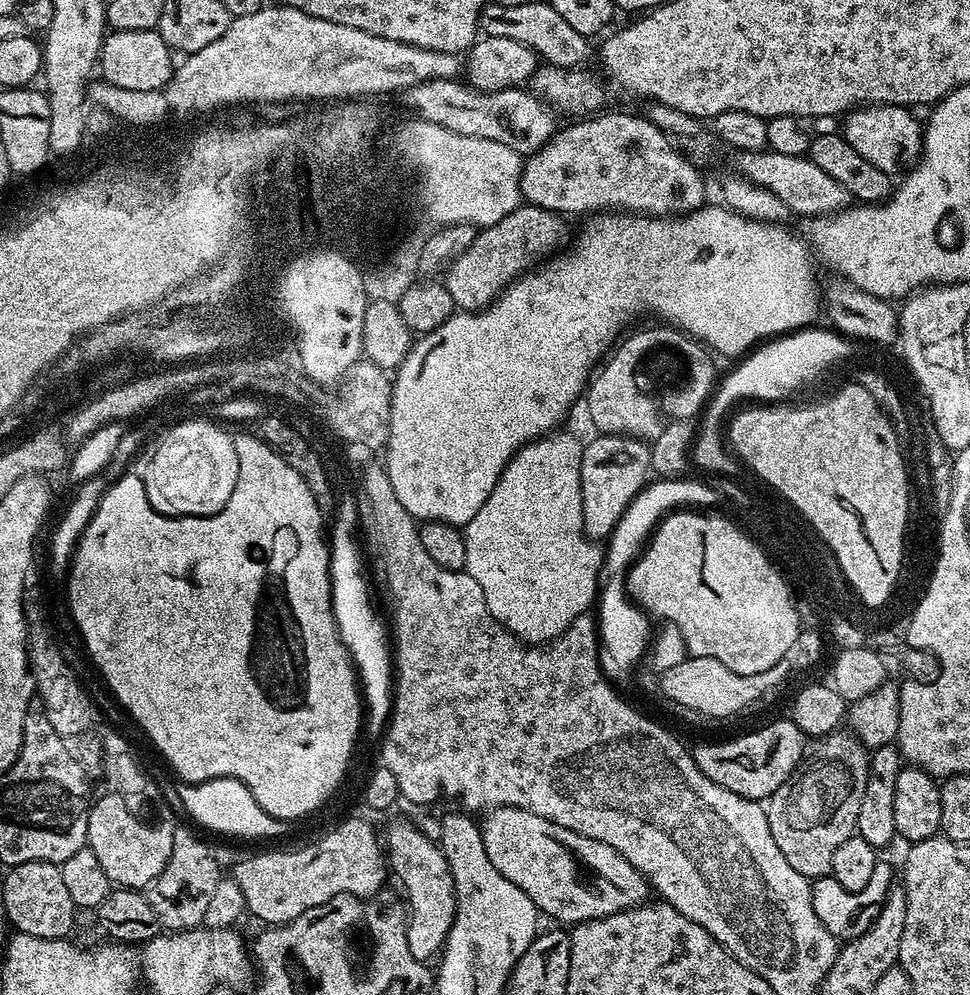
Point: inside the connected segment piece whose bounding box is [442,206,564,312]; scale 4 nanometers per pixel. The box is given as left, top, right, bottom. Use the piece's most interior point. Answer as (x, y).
(499, 253)

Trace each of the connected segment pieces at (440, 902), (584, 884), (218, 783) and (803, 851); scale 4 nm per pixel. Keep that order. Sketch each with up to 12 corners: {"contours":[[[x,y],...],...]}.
{"contours":[[[412,824],[386,836],[408,891],[408,949],[428,962],[456,920],[452,871]],[[530,810],[482,820],[494,870],[575,926],[649,899],[618,850]],[[237,780],[185,783],[184,811],[224,836],[280,836]],[[834,766],[767,801],[770,834],[809,881],[831,876],[860,802]]]}

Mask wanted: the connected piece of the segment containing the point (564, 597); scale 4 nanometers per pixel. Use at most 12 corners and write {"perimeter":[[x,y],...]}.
{"perimeter":[[581,441],[521,446],[463,525],[490,614],[539,646],[598,596]]}

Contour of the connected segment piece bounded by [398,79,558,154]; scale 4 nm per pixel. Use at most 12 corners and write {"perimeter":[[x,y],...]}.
{"perimeter":[[424,80],[398,98],[419,119],[528,154],[557,117],[523,87]]}

